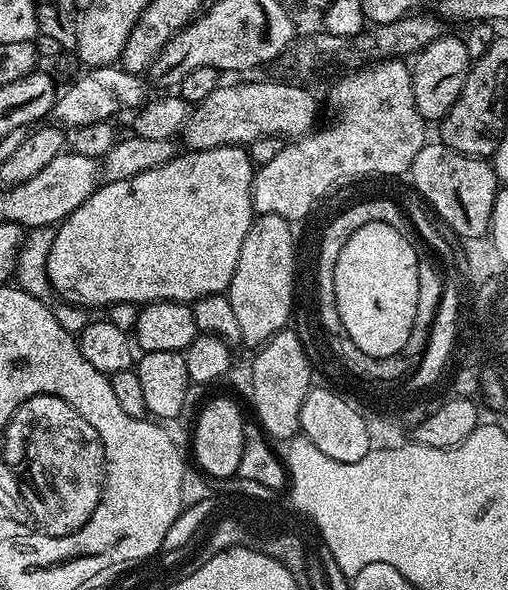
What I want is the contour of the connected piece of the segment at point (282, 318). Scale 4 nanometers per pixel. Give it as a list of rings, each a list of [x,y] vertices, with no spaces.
[[[260,214],[252,221],[249,232],[241,244],[241,256],[237,256],[237,268],[233,272],[233,280],[227,285],[225,293],[229,304],[233,304],[237,325],[241,327],[244,347],[262,346],[292,321],[291,301],[295,298],[295,238],[291,235],[291,230],[293,230],[292,223],[285,221],[281,216]]]

